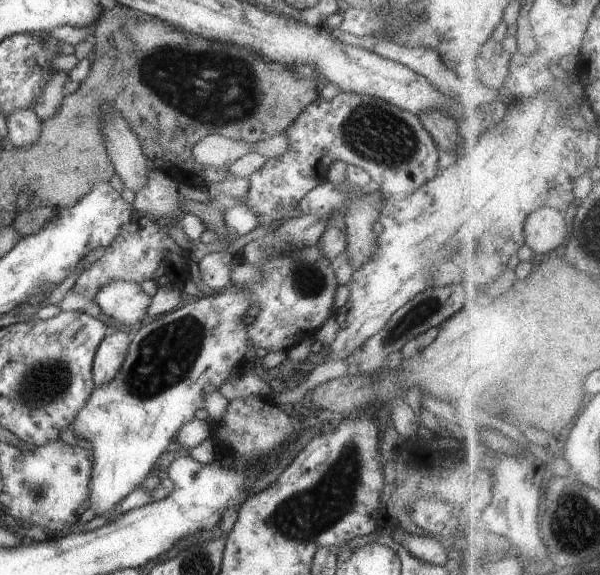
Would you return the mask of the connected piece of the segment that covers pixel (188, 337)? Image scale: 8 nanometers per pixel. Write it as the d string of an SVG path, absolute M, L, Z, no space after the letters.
M231 285L221 292L216 292L214 296L205 296L185 304L183 308L176 309L174 312L161 315L157 319L150 320L137 330L132 336L126 353L125 361L119 370L119 373L112 378L108 384L95 386L93 393L89 396L84 406L74 415L74 420L70 423L69 429L77 437L85 439L93 445L92 449L92 468L90 471L90 495L88 496L89 507L95 511L96 515L105 514L109 510L116 508L124 498L131 494L135 488L140 486L155 468L160 455L175 447L175 441L178 431L185 423L194 418L197 409L207 408L206 397L230 380L234 372L238 372L245 362L245 351L249 340L247 337L247 322L250 320L245 311L253 304L250 302L248 295L244 291L239 291L241 285Z

